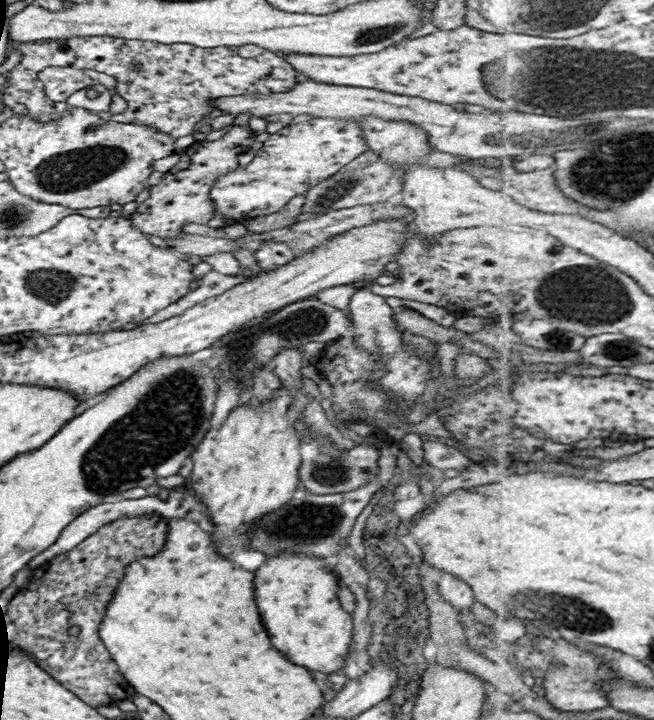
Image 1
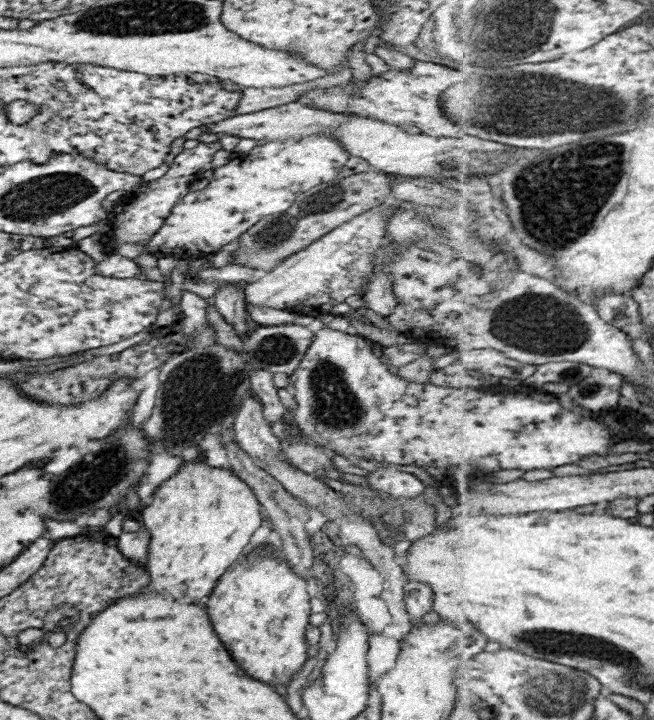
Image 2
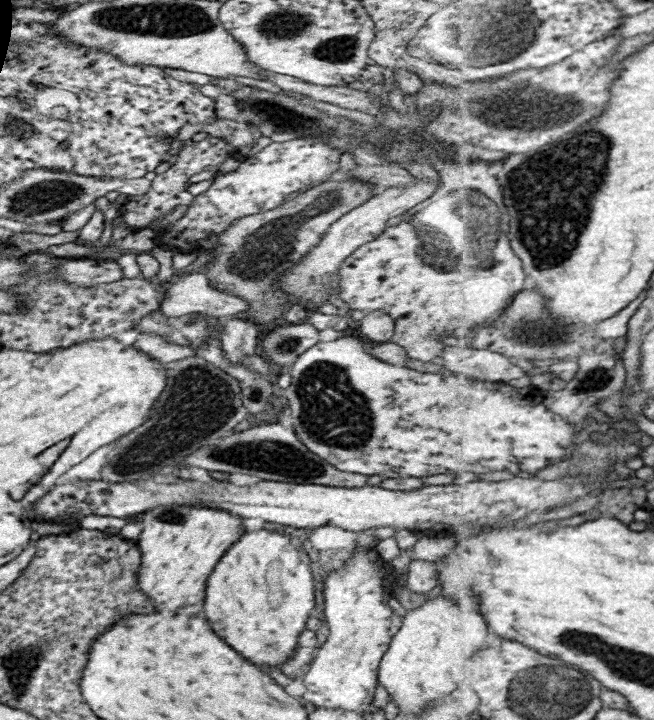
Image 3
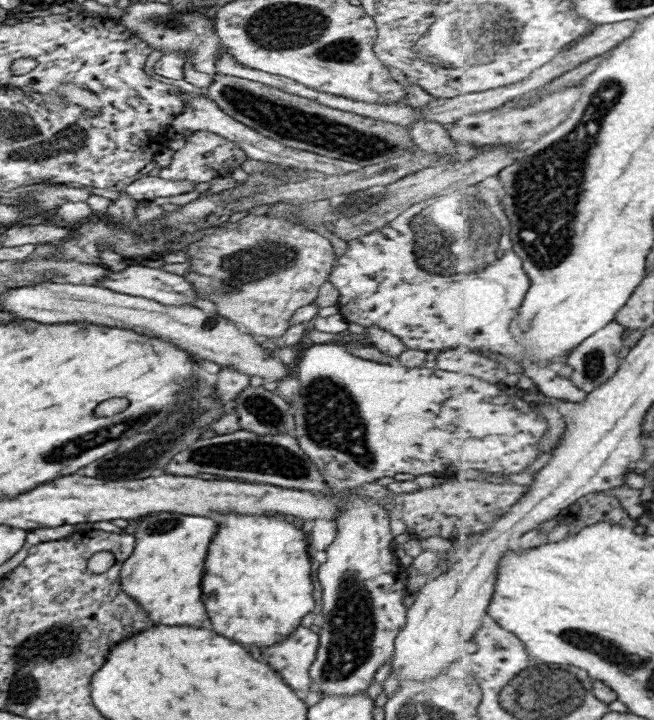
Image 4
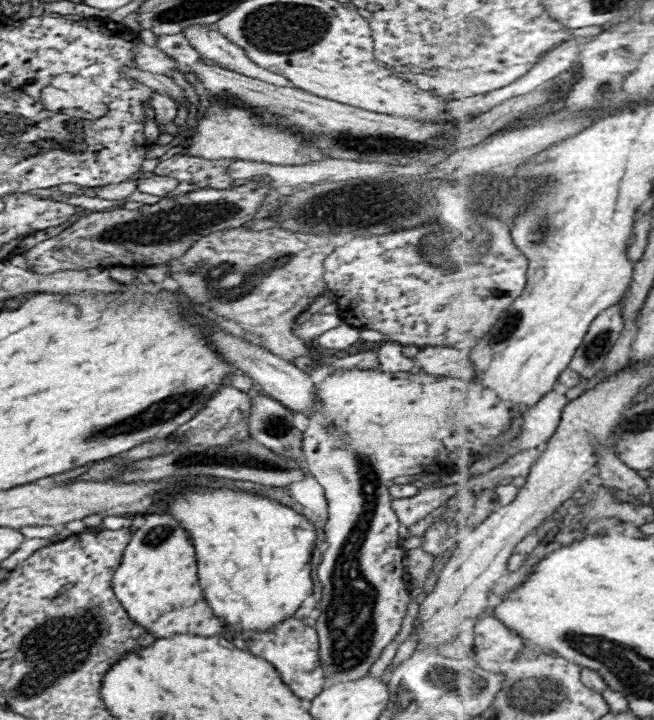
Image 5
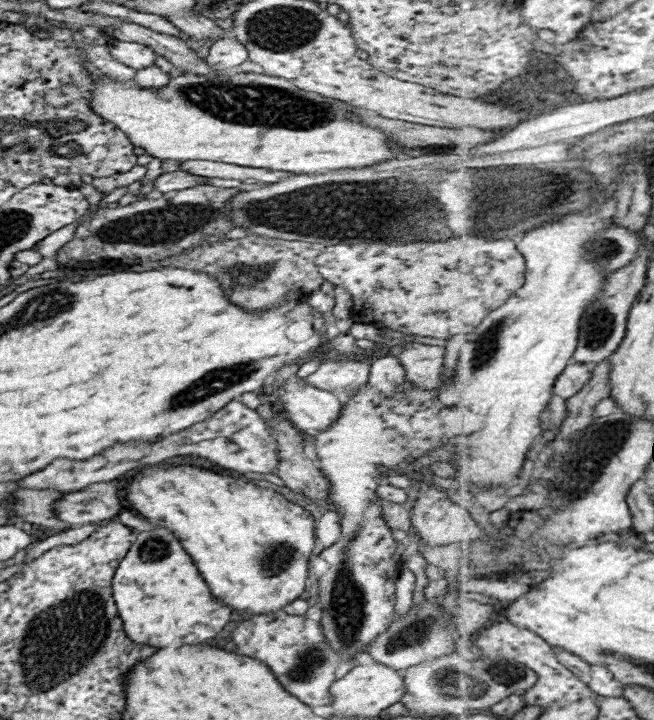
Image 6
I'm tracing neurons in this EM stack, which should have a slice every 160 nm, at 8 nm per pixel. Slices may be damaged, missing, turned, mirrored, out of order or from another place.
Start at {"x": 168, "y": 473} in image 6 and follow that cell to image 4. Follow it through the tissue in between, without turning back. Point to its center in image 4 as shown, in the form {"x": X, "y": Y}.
{"x": 256, "y": 587}

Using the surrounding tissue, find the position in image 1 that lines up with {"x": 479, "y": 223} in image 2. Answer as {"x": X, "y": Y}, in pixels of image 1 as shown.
{"x": 521, "y": 198}

